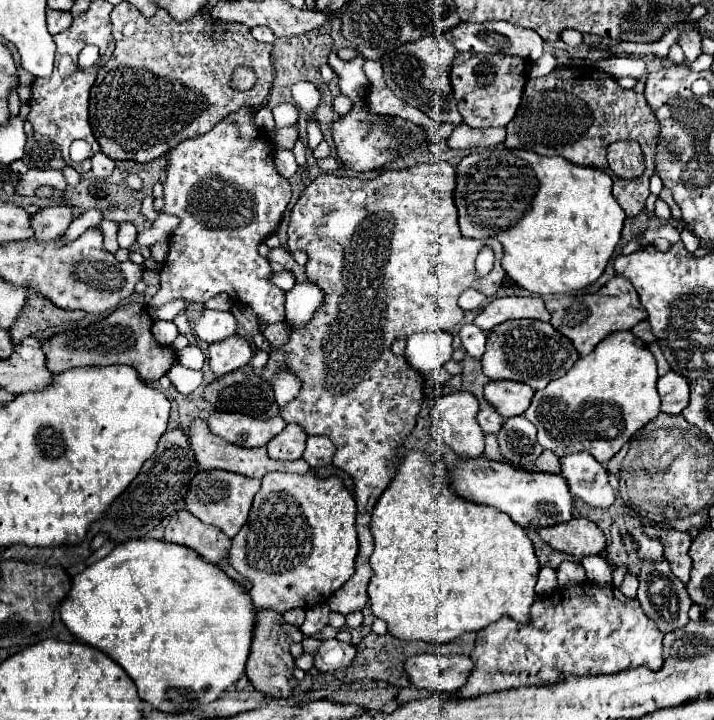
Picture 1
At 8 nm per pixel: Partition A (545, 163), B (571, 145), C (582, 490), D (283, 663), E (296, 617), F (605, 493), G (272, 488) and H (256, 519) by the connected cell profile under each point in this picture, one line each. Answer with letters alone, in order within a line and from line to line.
A
B
C F
D
E
G H

